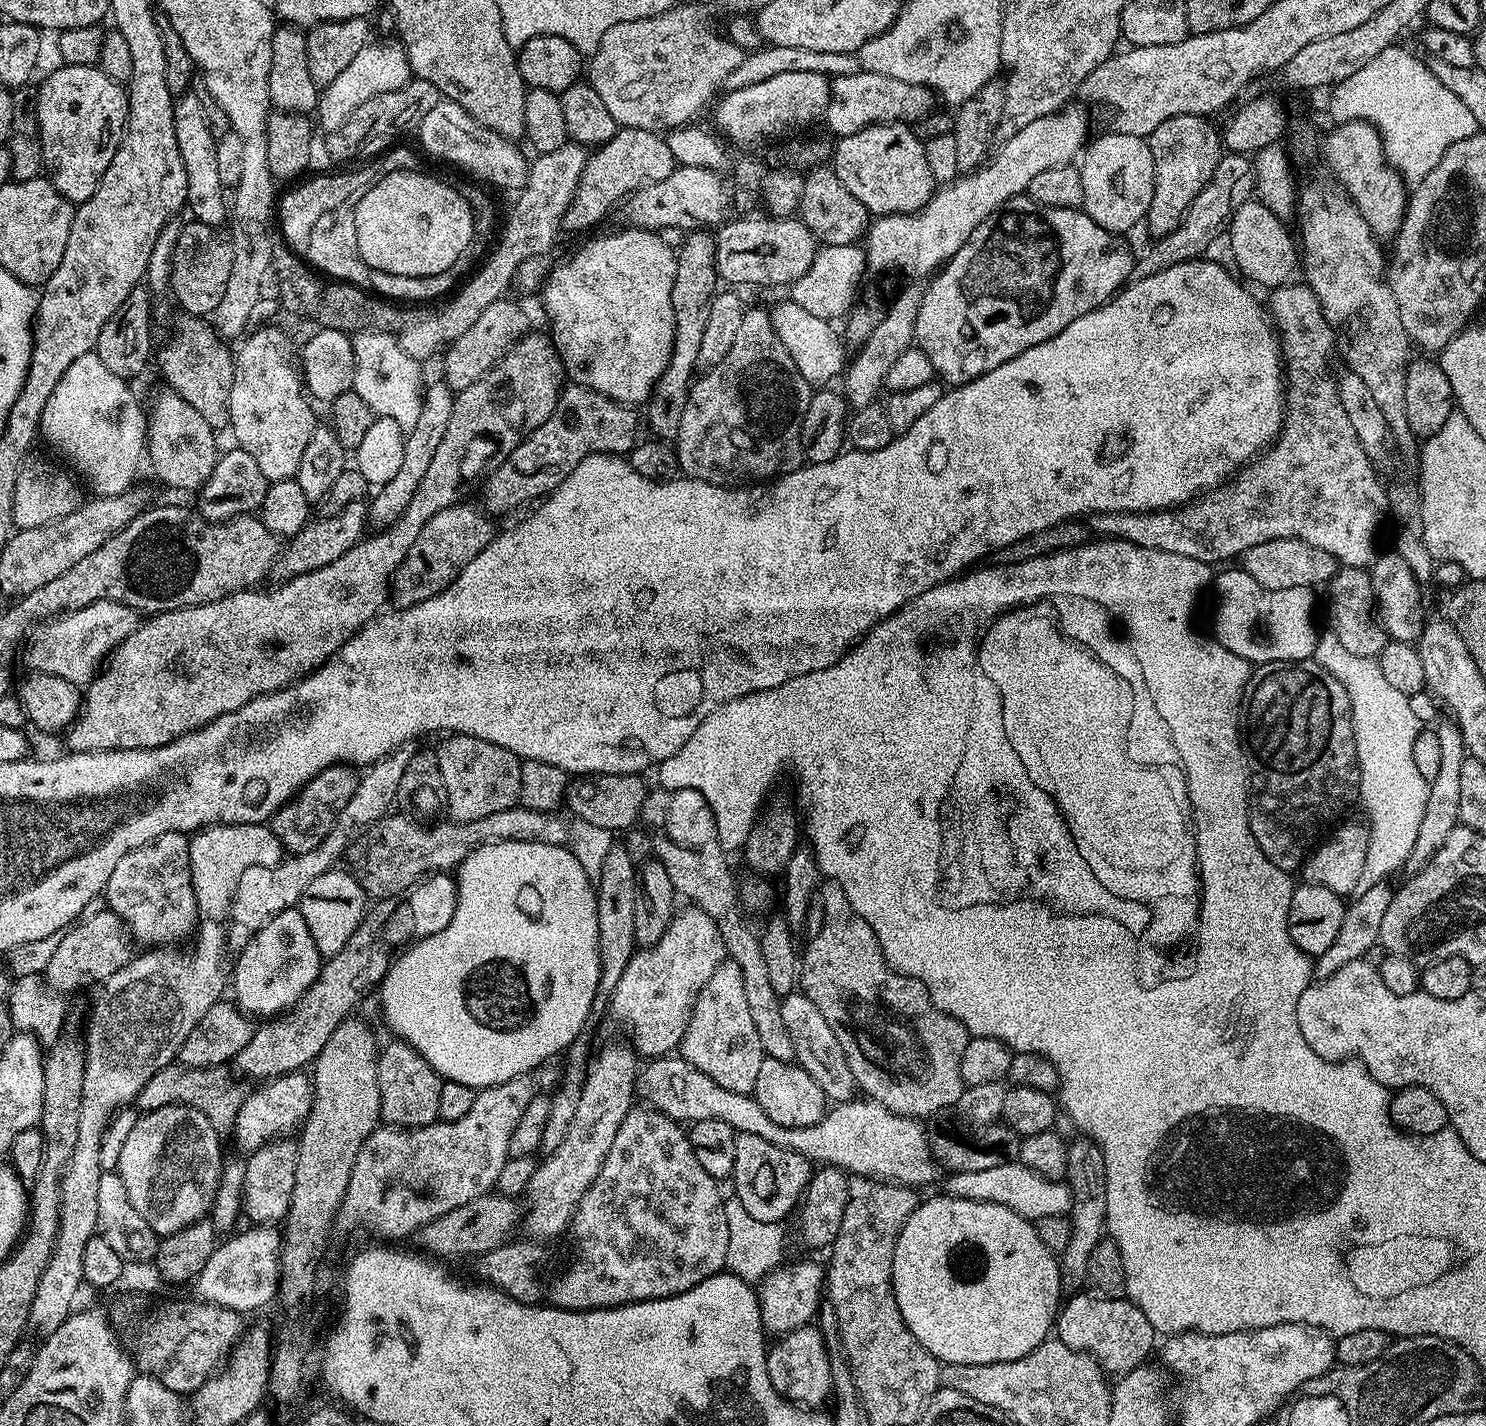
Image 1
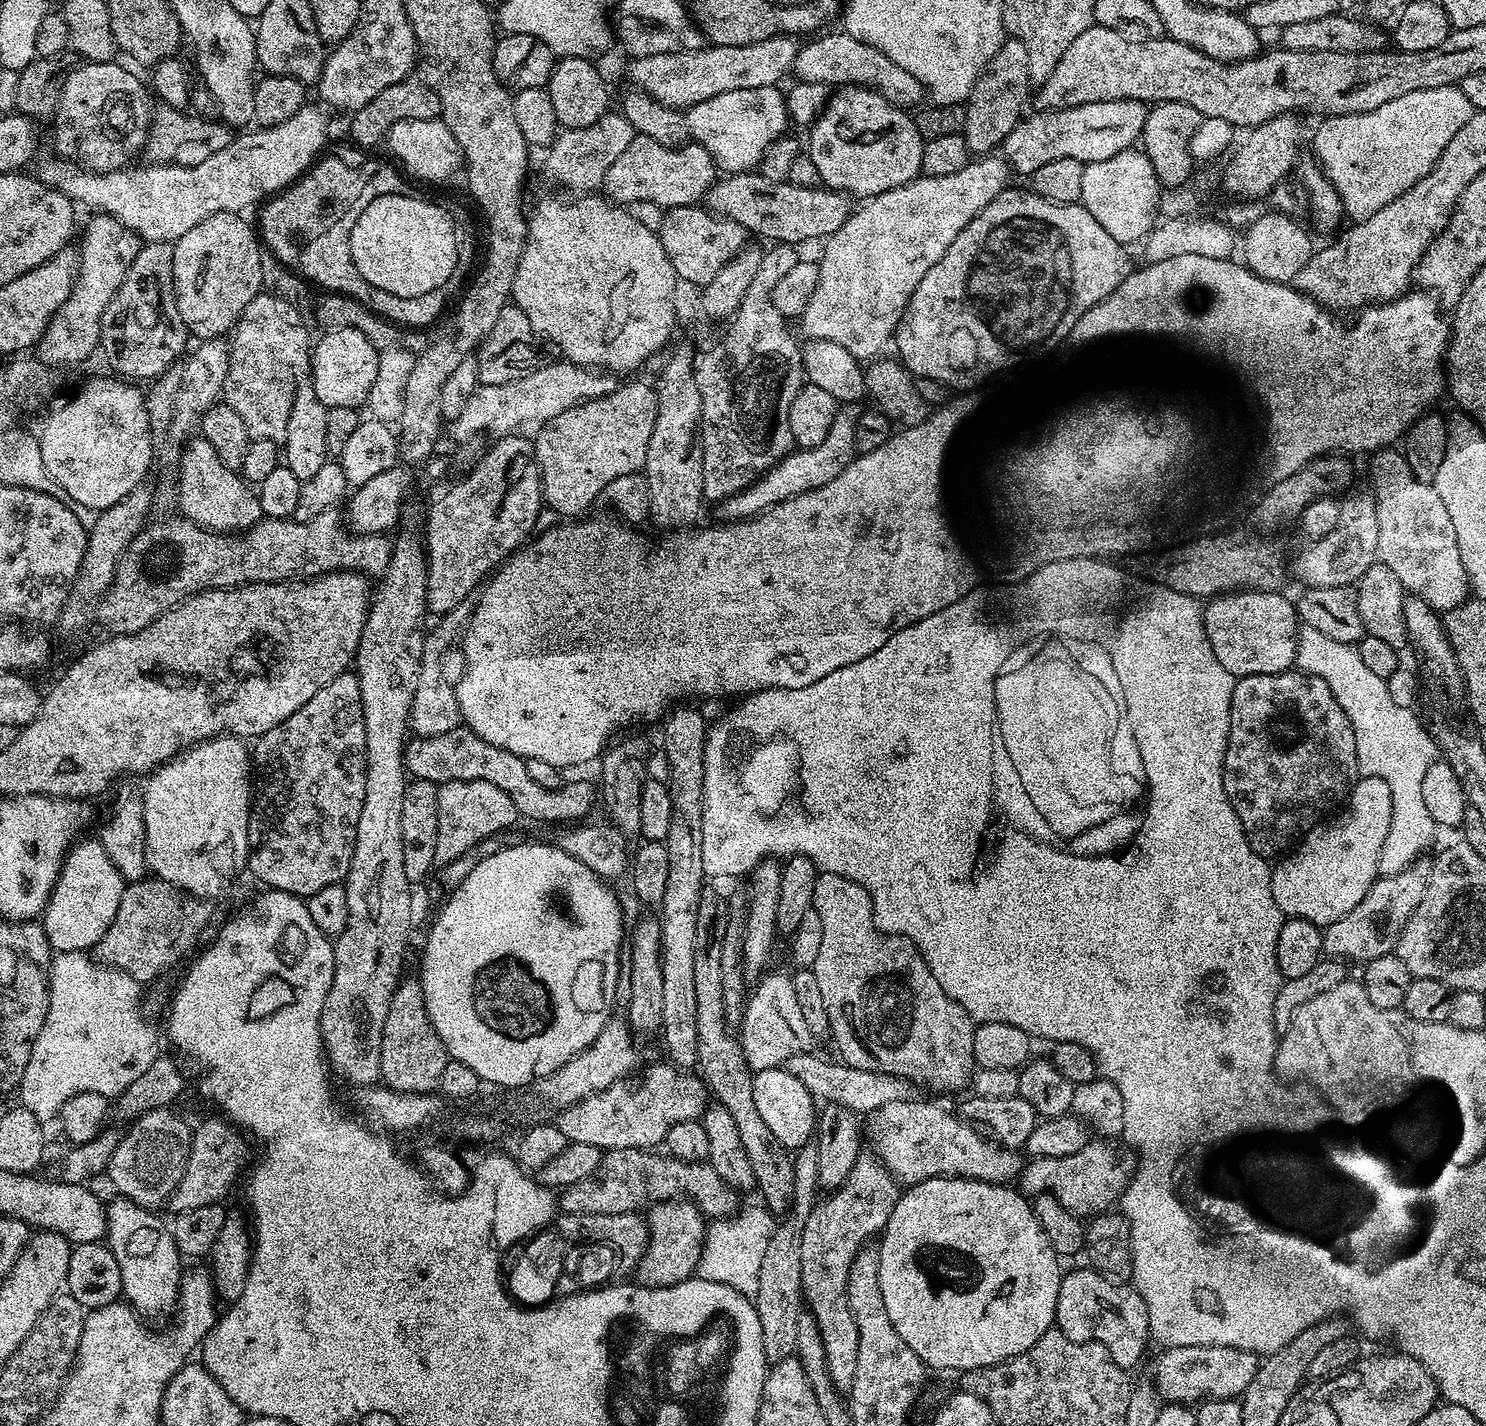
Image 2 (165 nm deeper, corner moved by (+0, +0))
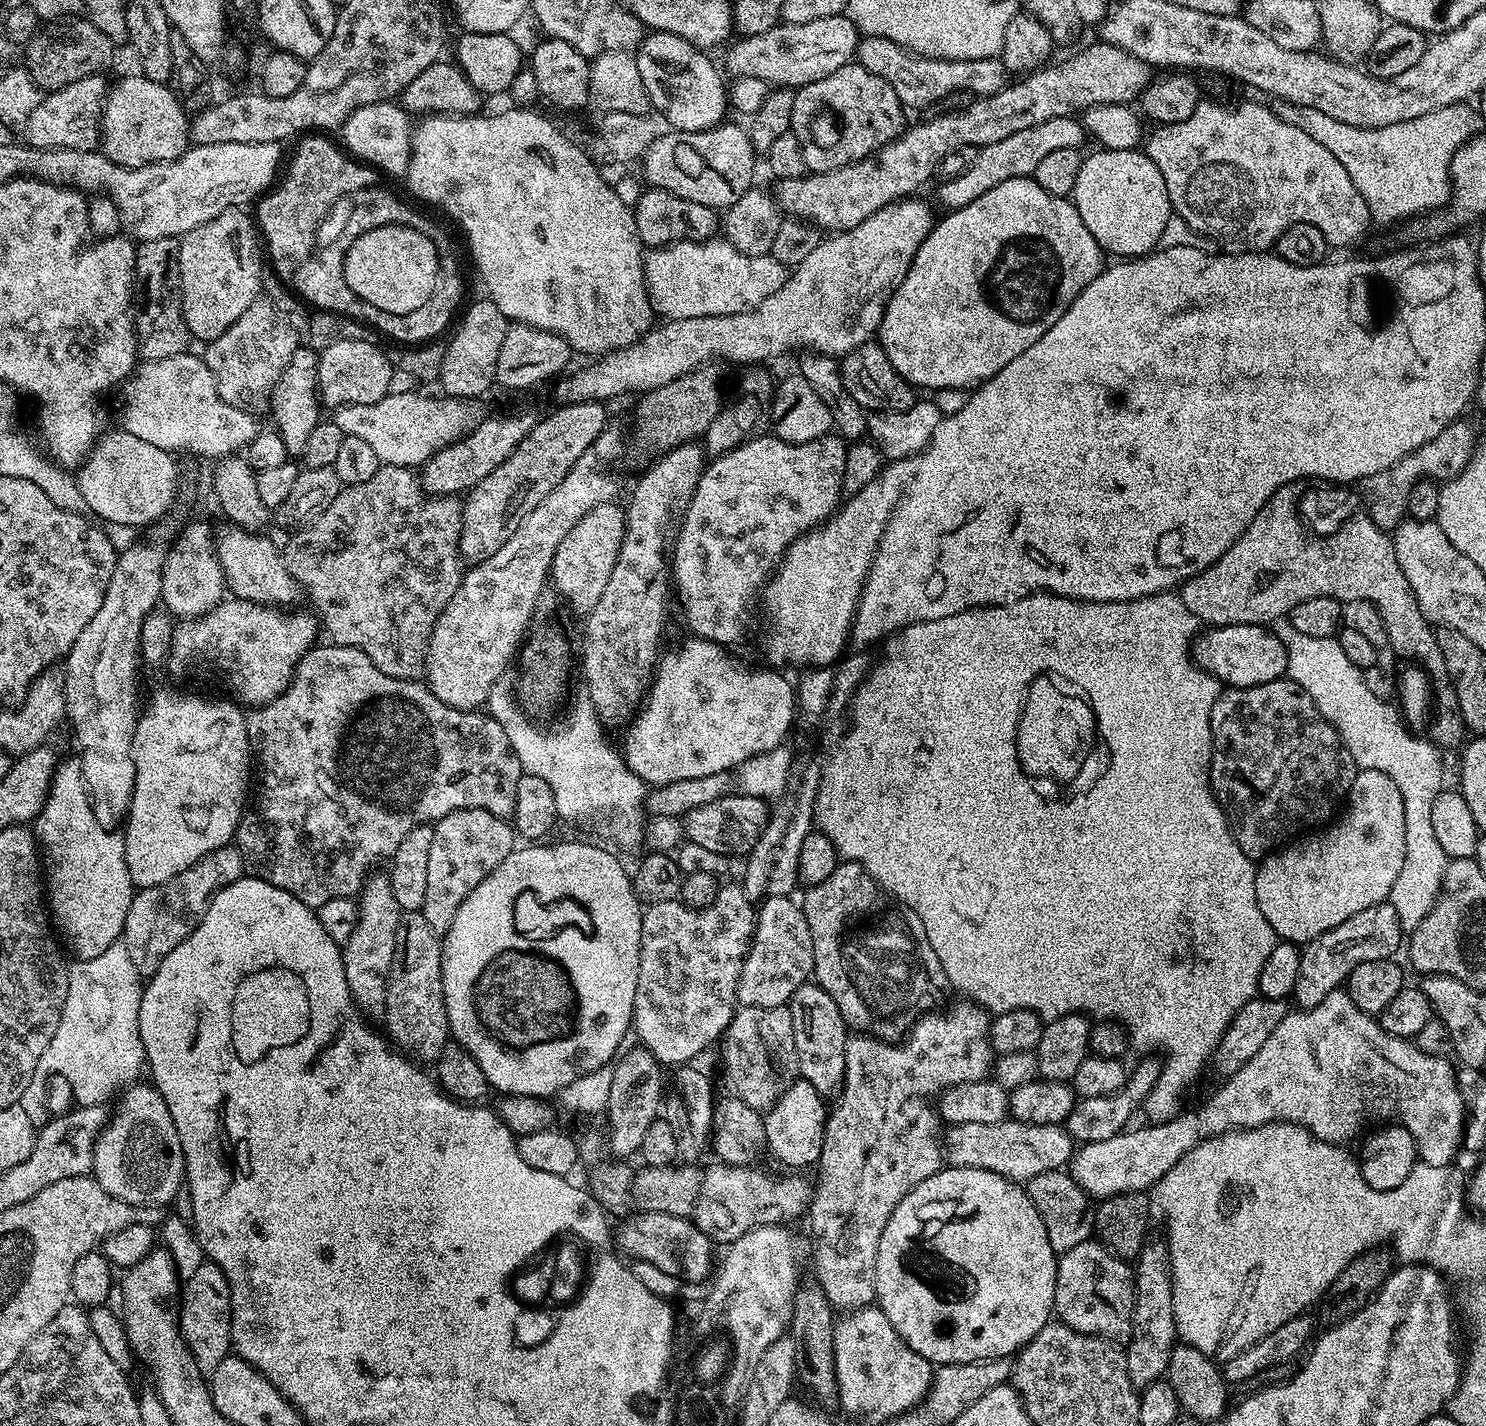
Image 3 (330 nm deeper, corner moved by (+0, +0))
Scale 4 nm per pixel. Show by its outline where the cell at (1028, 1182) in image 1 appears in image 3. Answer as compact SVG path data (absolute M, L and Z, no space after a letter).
M1337 990L1326 994L1326 998L1322 998L1322 1002L1318 1002L1318 1006L1313 1008L1301 1008L1299 1010L1289 1010L1286 1018L1282 1018L1282 1022L1278 1022L1278 1027L1274 1030L1274 1034L1270 1034L1270 1038L1266 1038L1266 1042L1262 1045L1262 1050L1258 1050L1258 1054L1254 1054L1254 1058L1250 1058L1250 1062L1246 1062L1246 1066L1242 1066L1242 1070L1238 1070L1233 1076L1227 1077L1223 1081L1224 1085L1217 1090L1216 1094L1197 1112L1186 1112L1178 1114L1173 1118L1167 1119L1165 1122L1152 1122L1149 1128L1136 1128L1120 1132L1114 1138L1106 1138L1106 1142L1090 1142L1075 1149L1074 1155L1070 1161L1070 1171L1074 1182L1078 1182L1078 1186L1082 1186L1082 1190L1086 1190L1086 1194L1095 1198L1097 1201L1105 1200L1111 1196L1118 1194L1126 1194L1127 1192L1147 1193L1149 1190L1155 1189L1156 1184L1161 1180L1167 1172L1175 1166L1178 1161L1184 1157L1190 1150L1194 1150L1194 1146L1204 1143L1204 1141L1221 1136L1223 1132L1231 1132L1241 1128L1257 1128L1263 1124L1275 1124L1277 1122L1287 1122L1289 1124L1297 1124L1299 1128L1305 1128L1307 1132L1311 1132L1313 1136L1317 1136L1320 1140L1325 1140L1327 1144L1337 1146L1347 1145L1347 1140L1352 1140L1356 1135L1359 1137L1367 1124L1375 1125L1377 1122L1391 1122L1400 1124L1406 1130L1410 1130L1410 1134L1416 1143L1416 1155L1423 1163L1430 1166L1449 1167L1453 1163L1452 1160L1459 1152L1462 1152L1464 1142L1464 1117L1466 1115L1466 1105L1464 1102L1464 1094L1458 1083L1458 1072L1454 1067L1453 1061L1444 1056L1431 1056L1426 1054L1412 1040L1403 1040L1400 1036L1390 1034L1382 1028L1379 1019L1374 1016L1367 1016L1362 1010L1358 1010L1358 1006L1354 1006L1354 1002L1348 997L1347 991Z

